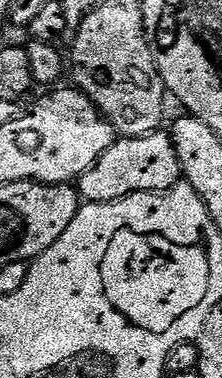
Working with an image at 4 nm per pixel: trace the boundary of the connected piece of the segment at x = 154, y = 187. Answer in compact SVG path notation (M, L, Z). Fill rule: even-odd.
M158 130L146 136L126 136L114 139L105 153L79 178L79 195L91 204L106 204L140 192L169 192L182 183L181 167L173 137Z

